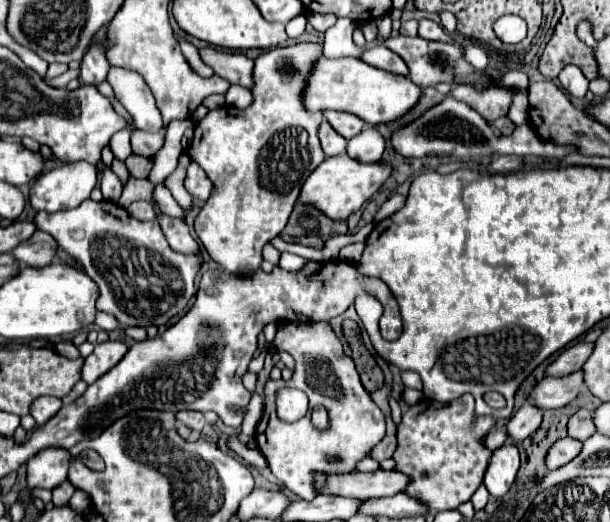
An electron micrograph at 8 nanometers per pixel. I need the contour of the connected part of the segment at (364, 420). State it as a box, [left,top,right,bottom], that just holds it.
[256,321,386,501]

